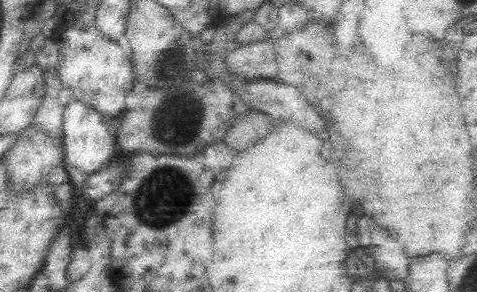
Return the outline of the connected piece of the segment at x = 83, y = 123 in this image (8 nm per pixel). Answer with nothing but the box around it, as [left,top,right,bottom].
[62,98,119,175]

